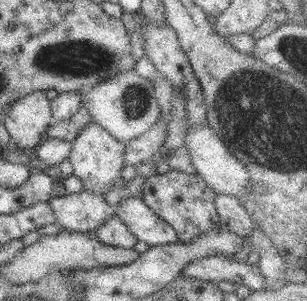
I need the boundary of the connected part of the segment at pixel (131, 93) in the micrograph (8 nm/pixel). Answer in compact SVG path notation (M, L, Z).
M132 70L109 78L86 89L81 95L81 106L89 111L93 122L101 125L110 135L121 142L131 142L159 121L161 113L155 87L150 80Z

